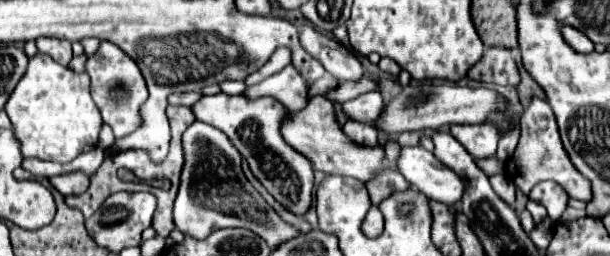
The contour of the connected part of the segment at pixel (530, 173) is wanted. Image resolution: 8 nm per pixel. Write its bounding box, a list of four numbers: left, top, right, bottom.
[506,97,592,201]

